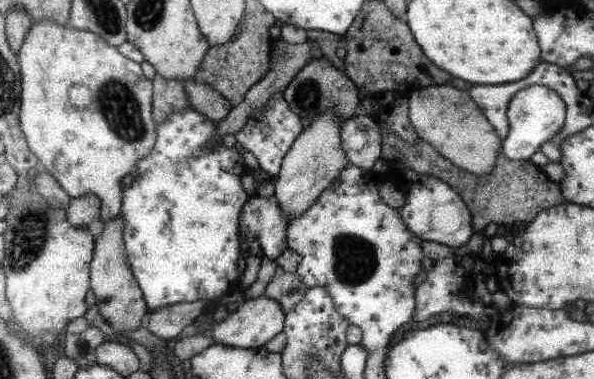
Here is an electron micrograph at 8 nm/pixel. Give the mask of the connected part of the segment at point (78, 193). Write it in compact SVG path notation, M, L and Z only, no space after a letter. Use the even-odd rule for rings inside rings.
M41 20L41 22L33 23L31 30L25 36L25 43L21 46L21 50L19 50L19 55L17 56L22 77L20 124L30 151L38 158L39 164L57 179L61 188L67 192L70 198L82 197L88 193L97 195L102 201L100 220L107 223L107 221L113 221L119 218L122 213L123 190L120 186L121 180L134 171L134 167L138 165L141 159L150 155L150 150L154 149L158 137L158 133L155 133L154 117L151 117L151 109L154 109L154 107L151 107L151 95L154 95L154 85L151 85L151 81L145 81L145 75L141 71L141 64L137 65L136 61L131 61L131 58L123 56L123 53L119 52L116 46L112 46L99 36L99 34L93 33L91 30L75 29L74 27L69 27L69 25L59 25L55 20ZM73 85L85 85L87 89L91 90L93 102L89 107L86 106L85 109L79 109L73 106L71 101L68 100L67 95L69 95L69 89Z

